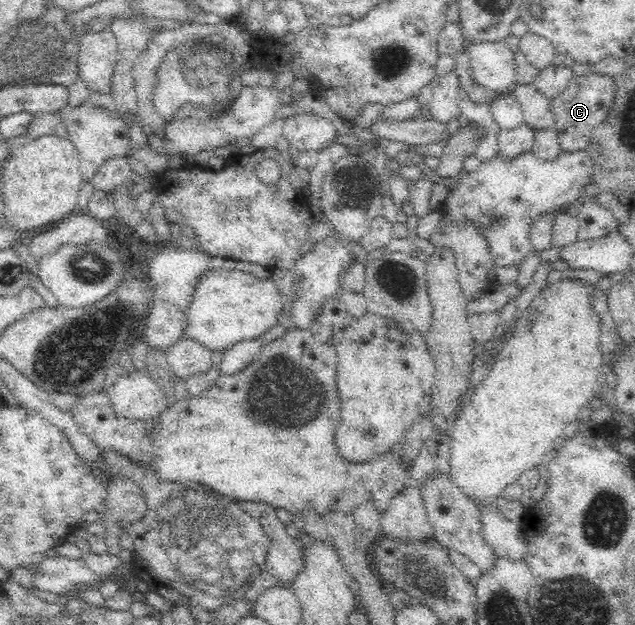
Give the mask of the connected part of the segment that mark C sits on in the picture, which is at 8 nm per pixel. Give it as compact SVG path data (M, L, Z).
M605 74L574 75L565 92L550 101L551 114L555 116L558 140L563 152L585 150L592 139L592 131L608 118L615 95L614 77Z

